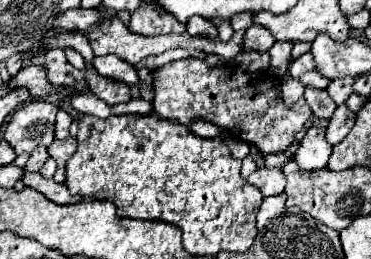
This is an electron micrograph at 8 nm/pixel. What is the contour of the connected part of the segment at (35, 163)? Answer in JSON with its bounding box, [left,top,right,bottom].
[26,147,48,171]

